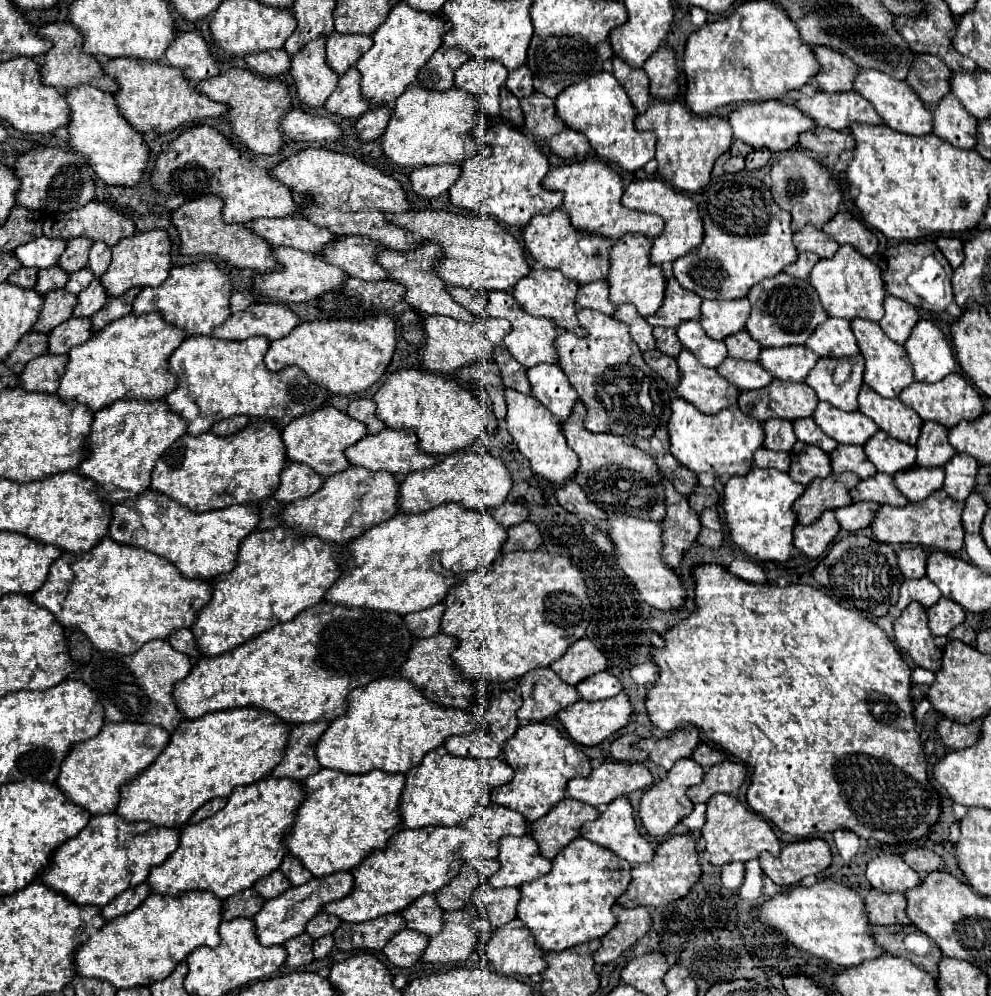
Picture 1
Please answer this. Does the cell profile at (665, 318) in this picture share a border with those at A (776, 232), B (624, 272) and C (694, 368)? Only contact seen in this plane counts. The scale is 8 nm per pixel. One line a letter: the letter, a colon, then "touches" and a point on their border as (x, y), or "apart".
A: touches (686, 288)
B: touches (662, 302)
C: apart

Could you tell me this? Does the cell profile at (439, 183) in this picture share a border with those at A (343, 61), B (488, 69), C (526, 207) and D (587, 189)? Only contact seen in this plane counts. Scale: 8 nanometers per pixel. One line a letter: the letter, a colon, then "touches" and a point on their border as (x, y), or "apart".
A: apart
B: apart
C: touches (456, 178)
D: apart

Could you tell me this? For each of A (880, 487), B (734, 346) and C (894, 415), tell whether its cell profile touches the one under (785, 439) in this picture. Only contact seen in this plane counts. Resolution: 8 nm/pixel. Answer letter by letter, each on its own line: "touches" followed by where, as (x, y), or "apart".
A: apart
B: apart
C: apart

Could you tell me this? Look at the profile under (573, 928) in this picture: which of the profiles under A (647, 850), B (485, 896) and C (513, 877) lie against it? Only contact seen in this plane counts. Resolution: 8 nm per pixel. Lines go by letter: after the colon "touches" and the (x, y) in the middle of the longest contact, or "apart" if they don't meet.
A: touches (608, 849)
B: touches (518, 902)
C: touches (538, 878)

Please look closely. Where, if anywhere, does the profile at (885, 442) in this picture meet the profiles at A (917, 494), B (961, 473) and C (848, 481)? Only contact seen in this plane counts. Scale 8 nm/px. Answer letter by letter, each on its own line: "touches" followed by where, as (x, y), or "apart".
A: touches (904, 470)
B: apart
C: apart

